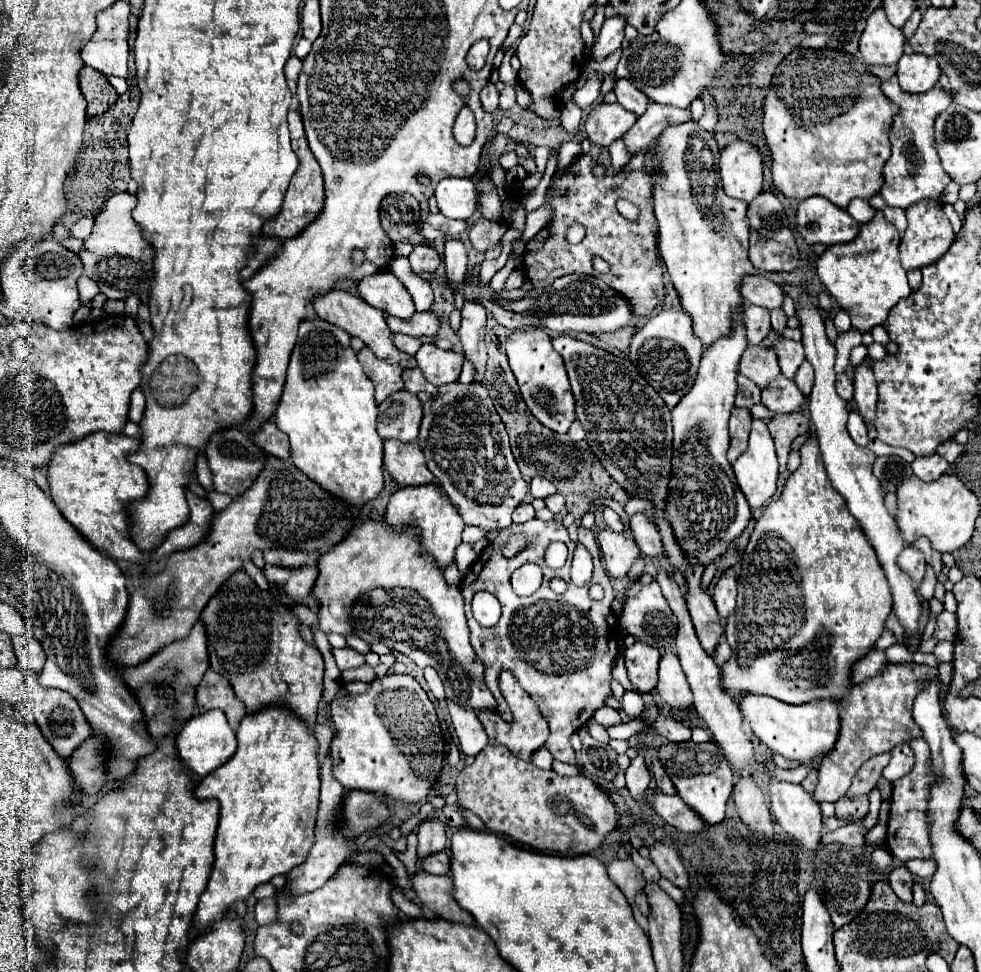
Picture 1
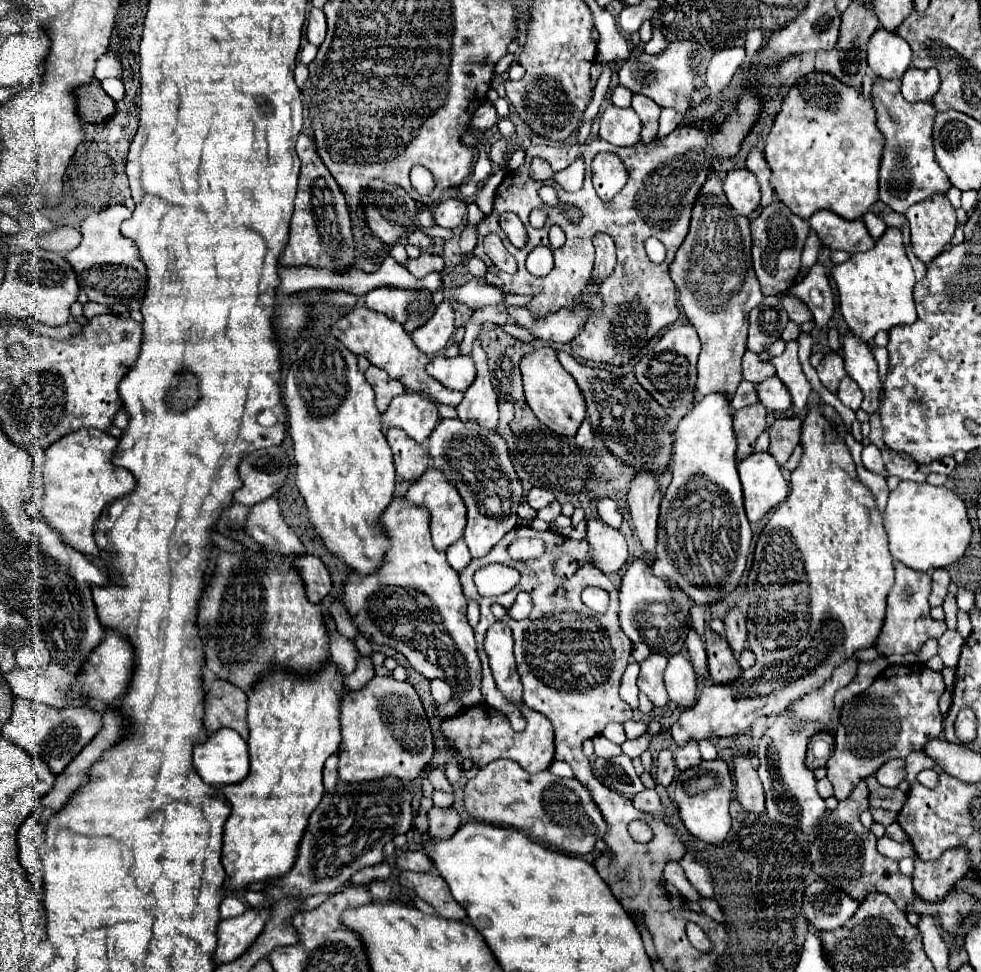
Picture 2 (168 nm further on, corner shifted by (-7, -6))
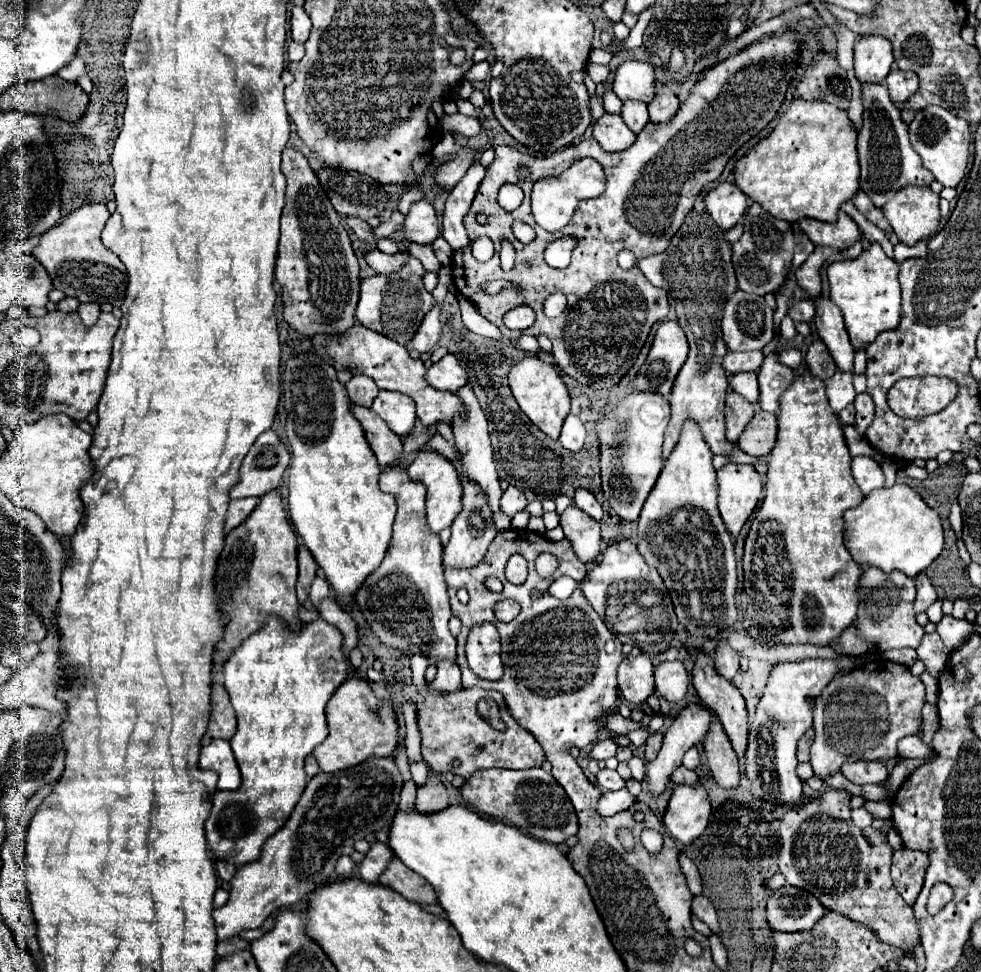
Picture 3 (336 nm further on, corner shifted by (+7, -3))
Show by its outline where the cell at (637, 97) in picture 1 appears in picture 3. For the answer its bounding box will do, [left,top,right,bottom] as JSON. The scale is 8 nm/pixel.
[622,100,648,132]

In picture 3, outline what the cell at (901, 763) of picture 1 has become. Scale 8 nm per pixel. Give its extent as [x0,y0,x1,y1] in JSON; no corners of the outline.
[840,762,888,786]

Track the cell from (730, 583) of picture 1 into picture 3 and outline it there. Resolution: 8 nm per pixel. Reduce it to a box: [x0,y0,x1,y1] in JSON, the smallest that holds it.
[714,640,740,682]

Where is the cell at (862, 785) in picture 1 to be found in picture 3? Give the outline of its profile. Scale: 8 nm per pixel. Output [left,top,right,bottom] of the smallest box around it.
[778,788,920,954]

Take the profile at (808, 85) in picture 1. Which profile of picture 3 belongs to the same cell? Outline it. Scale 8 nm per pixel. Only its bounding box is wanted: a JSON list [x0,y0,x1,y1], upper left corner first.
[734,98,860,224]

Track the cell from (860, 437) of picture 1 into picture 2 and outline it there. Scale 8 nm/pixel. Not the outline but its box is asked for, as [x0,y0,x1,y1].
[862,443,888,477]

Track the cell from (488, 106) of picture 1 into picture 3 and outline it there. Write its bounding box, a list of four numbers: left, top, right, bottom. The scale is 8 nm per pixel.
[440,112,480,136]

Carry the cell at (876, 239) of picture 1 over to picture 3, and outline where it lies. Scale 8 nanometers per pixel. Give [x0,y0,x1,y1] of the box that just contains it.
[828,244,900,350]

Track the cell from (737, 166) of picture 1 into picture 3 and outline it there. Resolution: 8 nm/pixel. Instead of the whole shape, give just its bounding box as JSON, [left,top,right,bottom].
[704,182,748,232]

